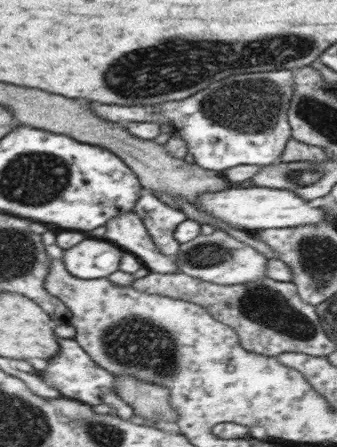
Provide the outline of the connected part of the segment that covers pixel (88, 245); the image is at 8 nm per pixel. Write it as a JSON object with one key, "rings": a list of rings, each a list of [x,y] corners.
{"rings":[[[84,239],[64,253],[64,265],[68,265],[68,273],[74,277],[100,280],[108,278],[110,273],[118,272],[122,251],[106,241]]]}

